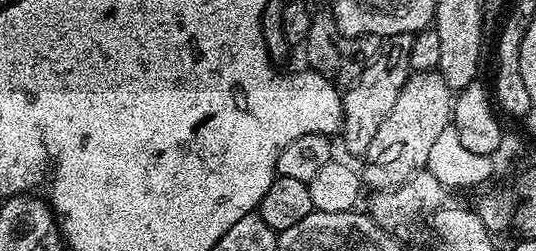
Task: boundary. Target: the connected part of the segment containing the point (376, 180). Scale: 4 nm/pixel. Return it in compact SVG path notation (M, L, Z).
M438 70L433 72L412 72L401 88L397 103L389 110L385 122L381 122L373 142L369 142L365 159L367 169L361 172L361 179L371 190L394 190L406 180L424 171L429 154L441 130L453 124L453 89Z

